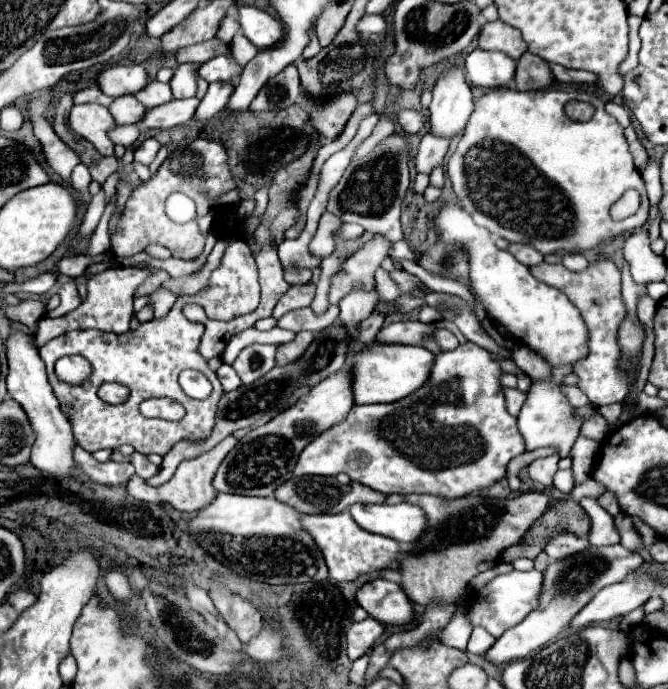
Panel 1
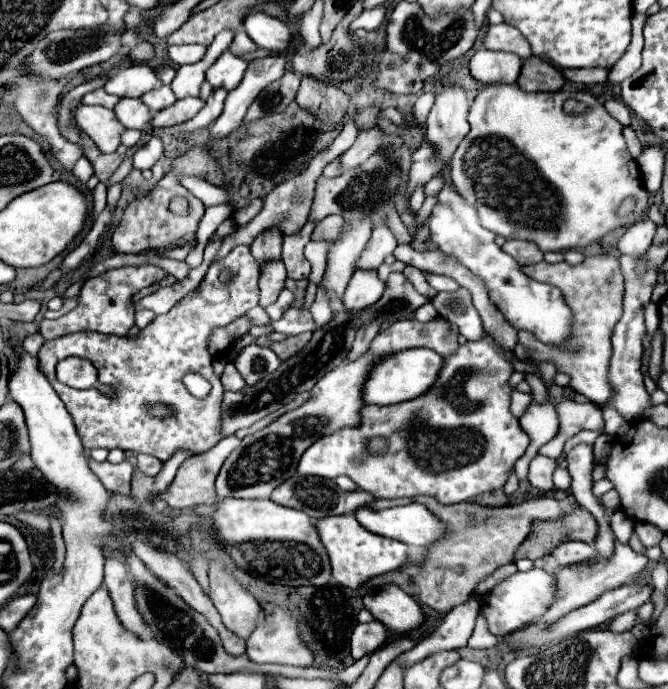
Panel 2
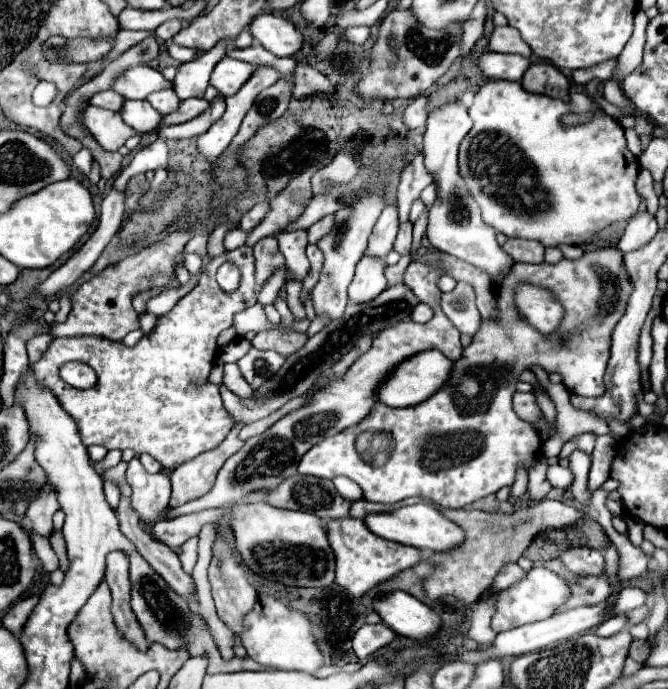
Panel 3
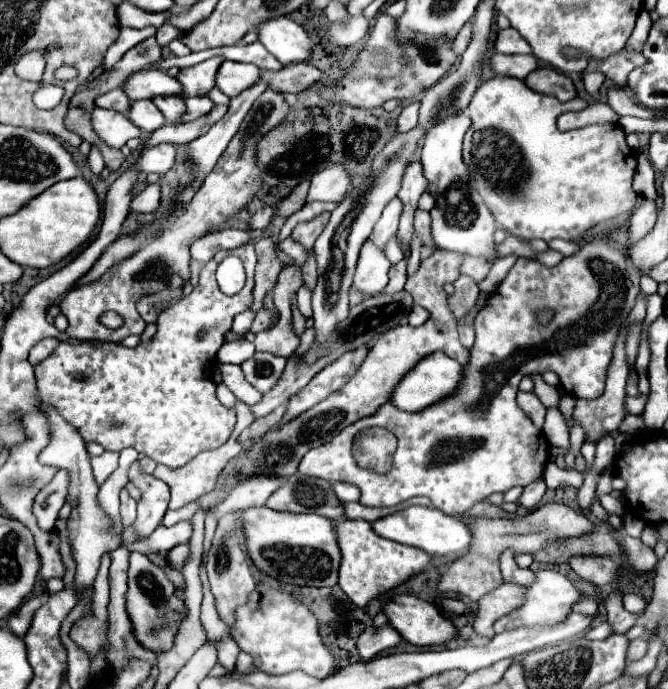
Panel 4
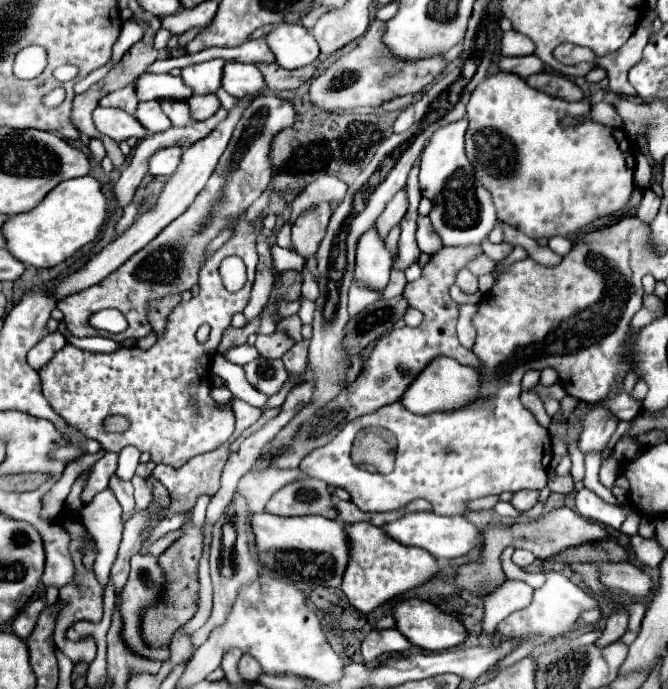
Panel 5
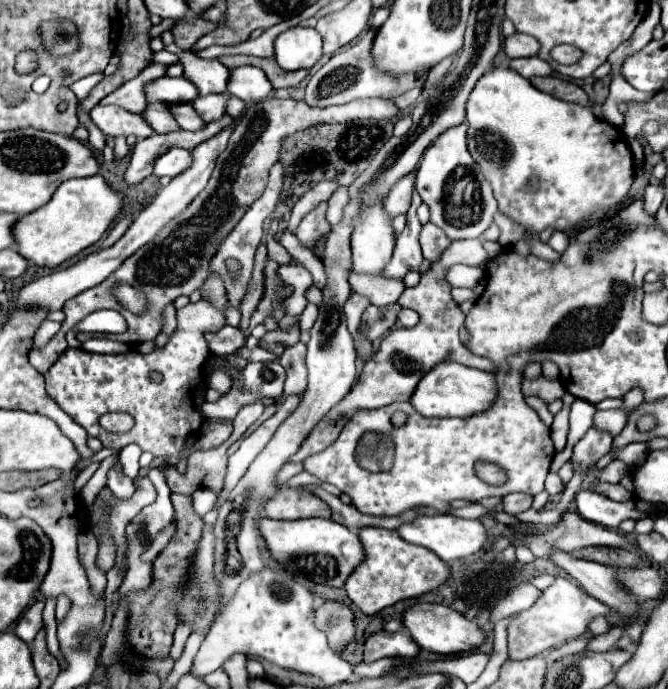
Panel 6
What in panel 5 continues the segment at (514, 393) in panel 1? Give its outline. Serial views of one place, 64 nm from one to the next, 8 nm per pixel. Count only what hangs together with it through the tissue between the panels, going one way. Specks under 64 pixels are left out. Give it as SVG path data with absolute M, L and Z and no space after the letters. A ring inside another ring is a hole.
M522 392L520 394L520 402L524 404L524 408L528 408L536 416L536 420L538 420L540 426L546 428L550 424L550 416L546 414L546 410L542 406L542 400L536 396L536 392Z

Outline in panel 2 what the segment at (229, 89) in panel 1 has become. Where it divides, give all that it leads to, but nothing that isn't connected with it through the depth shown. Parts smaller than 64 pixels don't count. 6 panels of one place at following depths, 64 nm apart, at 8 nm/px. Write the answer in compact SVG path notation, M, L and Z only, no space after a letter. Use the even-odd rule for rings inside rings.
M214 88L212 94L208 96L204 108L202 108L192 120L174 126L172 132L192 132L192 130L196 130L196 128L204 128L204 126L212 124L212 122L220 116L220 112L222 112L222 108L224 108L224 98L226 98L226 94L228 94L228 92L224 92L224 88L220 88L220 90Z

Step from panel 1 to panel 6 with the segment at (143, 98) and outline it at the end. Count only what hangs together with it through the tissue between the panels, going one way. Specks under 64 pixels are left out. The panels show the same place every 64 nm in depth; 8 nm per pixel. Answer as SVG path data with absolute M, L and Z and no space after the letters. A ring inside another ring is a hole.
M170 104L168 106L176 122L180 124L182 130L200 130L204 128L204 120L194 112L192 104Z

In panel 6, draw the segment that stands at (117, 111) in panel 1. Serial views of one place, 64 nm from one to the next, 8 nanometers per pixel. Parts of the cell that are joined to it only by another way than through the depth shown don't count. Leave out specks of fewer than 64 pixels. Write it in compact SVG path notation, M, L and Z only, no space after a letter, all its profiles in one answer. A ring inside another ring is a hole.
M156 102L148 104L148 108L144 108L142 116L152 126L152 130L158 132L158 134L166 134L166 132L178 130L178 124L172 118L172 114L170 114L166 104L156 104Z

